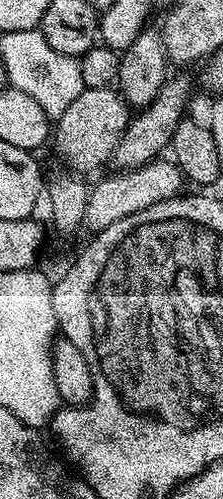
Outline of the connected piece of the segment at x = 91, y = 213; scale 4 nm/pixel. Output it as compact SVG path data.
M155 159L136 169L113 172L113 177L104 177L88 190L88 206L84 216L87 228L99 231L110 227L110 223L118 223L118 219L126 219L126 215L134 215L144 211L159 201L165 201L181 192L180 185L185 184L180 168L171 160Z

